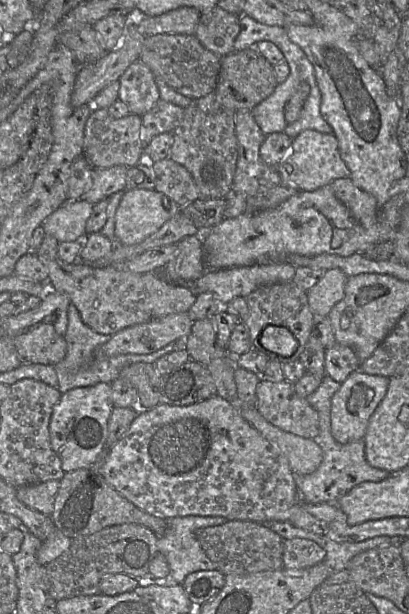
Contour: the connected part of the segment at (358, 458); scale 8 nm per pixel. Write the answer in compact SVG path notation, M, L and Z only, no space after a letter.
M326 375L315 392L306 397L317 411L319 418L319 435L316 442L323 450L323 461L319 468L309 475L295 475L294 479L303 502L310 504L337 503L341 497L362 482L380 482L391 475L390 472L371 466L365 457L365 443L359 439L347 444L337 442L331 434L331 399L340 388L341 383Z

